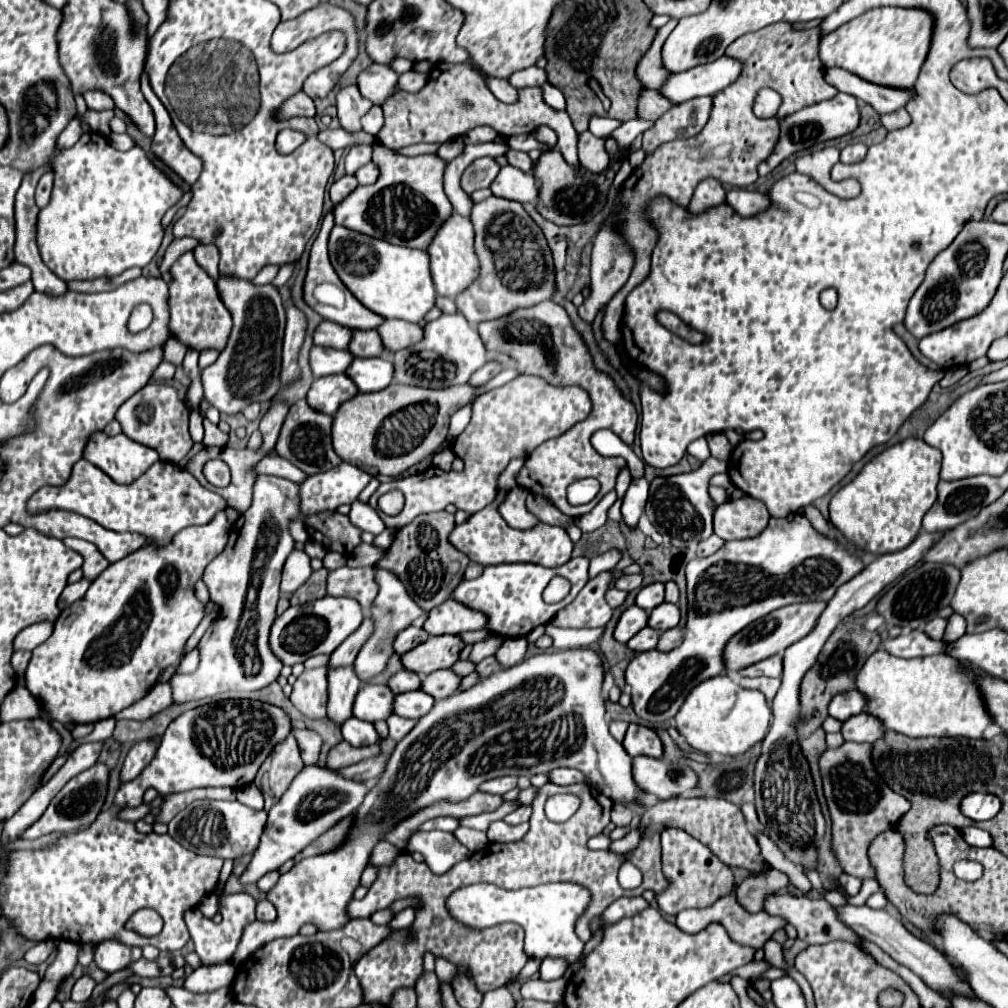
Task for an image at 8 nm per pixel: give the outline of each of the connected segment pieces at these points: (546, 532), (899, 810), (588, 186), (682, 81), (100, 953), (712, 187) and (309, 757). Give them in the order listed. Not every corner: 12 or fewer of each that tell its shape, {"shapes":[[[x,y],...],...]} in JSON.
{"shapes":[[[491,506],[455,526],[451,544],[483,566],[571,558],[559,526],[515,530]],[[871,744],[819,758],[843,870],[877,878],[871,840],[911,808],[871,764]],[[559,150],[541,154],[537,210],[559,226],[591,220],[605,208],[623,160],[599,174],[569,166]],[[739,60],[711,64],[671,74],[661,92],[673,104],[713,96],[743,72]],[[119,940],[95,950],[95,964],[111,974],[123,968],[123,956],[141,956]],[[721,182],[697,186],[687,210],[701,214],[725,202]],[[313,730],[291,732],[305,766],[319,764],[321,738]]]}

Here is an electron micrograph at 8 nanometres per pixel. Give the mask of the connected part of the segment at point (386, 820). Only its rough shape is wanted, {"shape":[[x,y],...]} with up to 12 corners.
{"shape":[[545,650],[435,702],[343,844],[267,892],[233,964],[343,928],[377,842],[499,776],[641,800],[603,660]]}

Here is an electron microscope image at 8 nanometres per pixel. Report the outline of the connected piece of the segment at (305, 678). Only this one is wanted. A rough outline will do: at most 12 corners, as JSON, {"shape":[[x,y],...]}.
{"shape":[[305,670],[291,702],[305,718],[325,718],[327,670]]}

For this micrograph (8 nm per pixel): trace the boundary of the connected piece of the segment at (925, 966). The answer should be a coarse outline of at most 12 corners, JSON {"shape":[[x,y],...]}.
{"shape":[[885,910],[839,916],[943,994],[969,994],[945,956]]}

